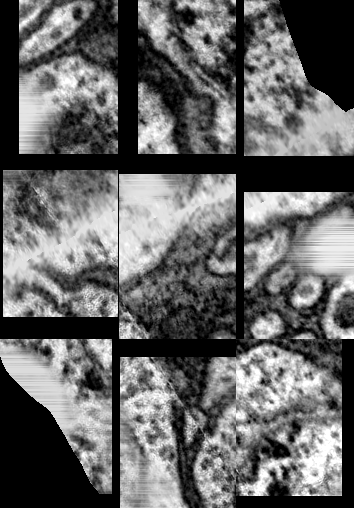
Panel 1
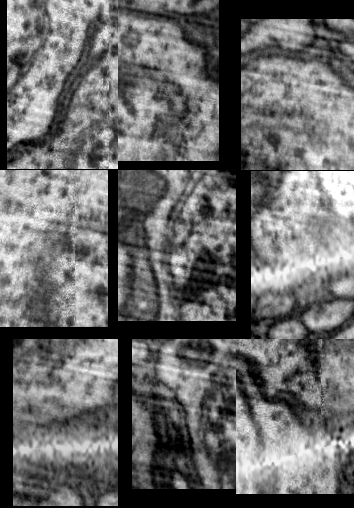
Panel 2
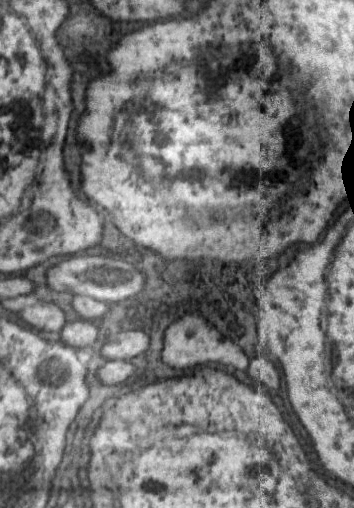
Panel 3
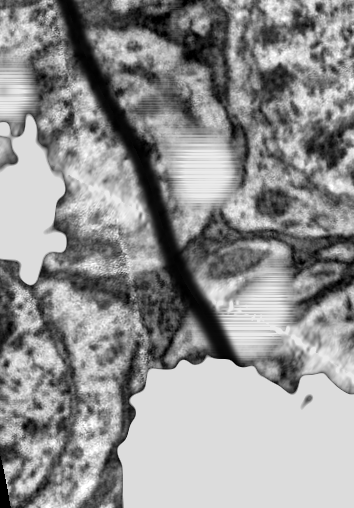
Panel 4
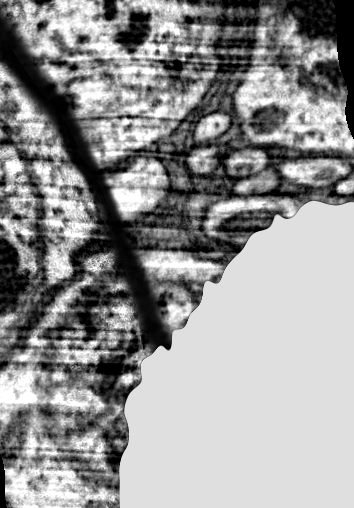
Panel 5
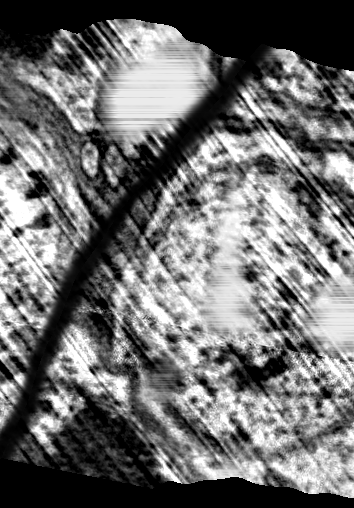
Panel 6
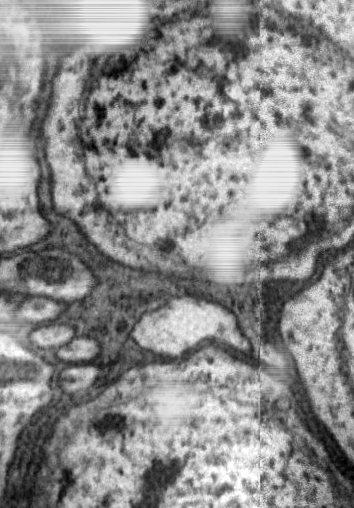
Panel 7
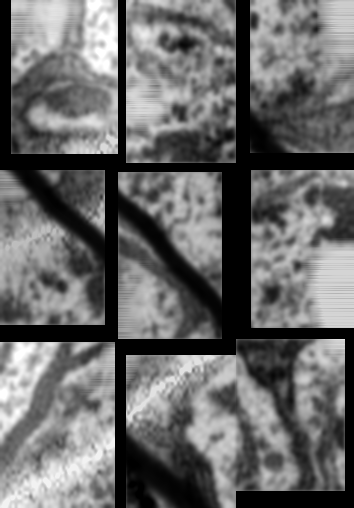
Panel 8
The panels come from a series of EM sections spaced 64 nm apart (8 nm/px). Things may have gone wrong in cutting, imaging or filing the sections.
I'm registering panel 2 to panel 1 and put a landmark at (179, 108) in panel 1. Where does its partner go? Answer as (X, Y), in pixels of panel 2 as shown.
(122, 293)

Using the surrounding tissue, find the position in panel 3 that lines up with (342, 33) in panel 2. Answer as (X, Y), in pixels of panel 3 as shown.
(142, 355)

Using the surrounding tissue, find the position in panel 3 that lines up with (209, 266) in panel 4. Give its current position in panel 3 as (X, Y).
(115, 271)

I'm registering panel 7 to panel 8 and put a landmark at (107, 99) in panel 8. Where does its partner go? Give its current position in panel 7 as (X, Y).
(3, 268)

